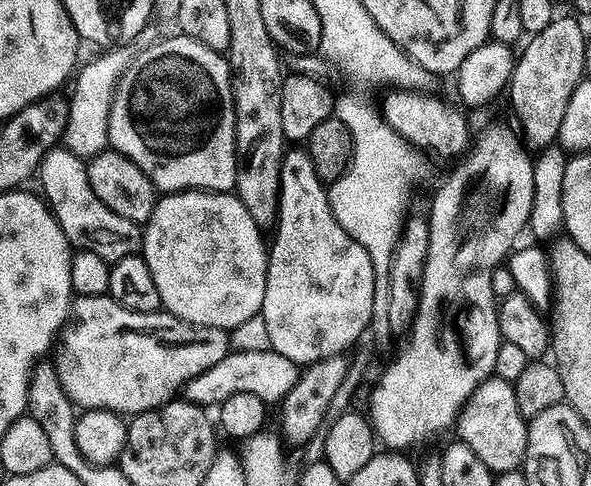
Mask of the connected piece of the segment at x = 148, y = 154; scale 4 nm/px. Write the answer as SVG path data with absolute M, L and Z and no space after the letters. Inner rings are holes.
M181 33L159 39L162 40L144 48L131 63L129 60L118 79L110 106L109 146L131 159L159 192L233 192L238 177L238 156L234 146L234 94L229 62L219 52L208 49L208 45Z

